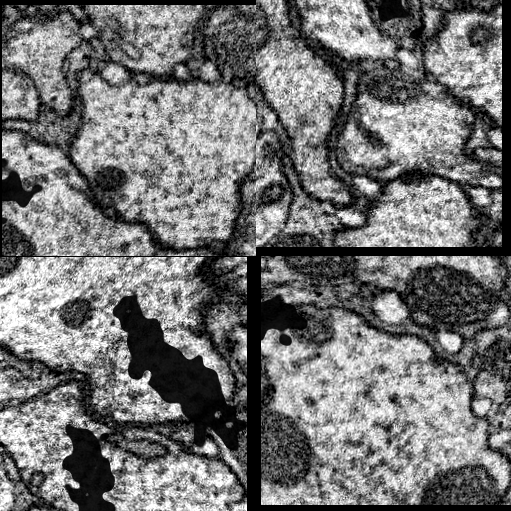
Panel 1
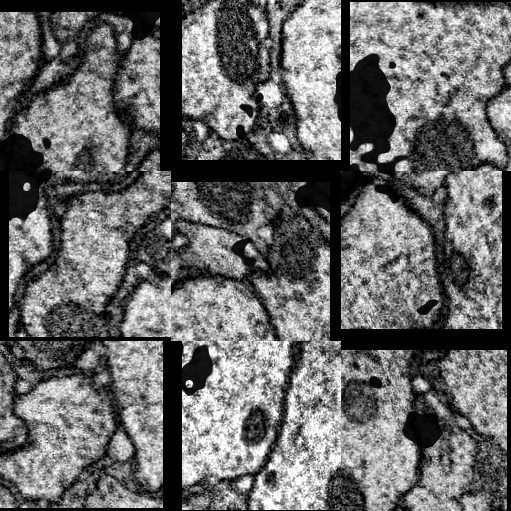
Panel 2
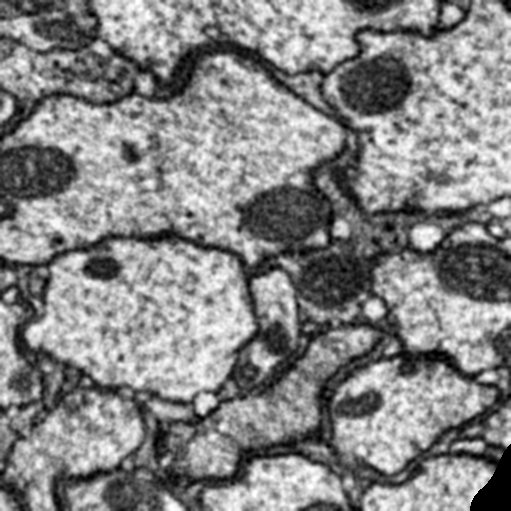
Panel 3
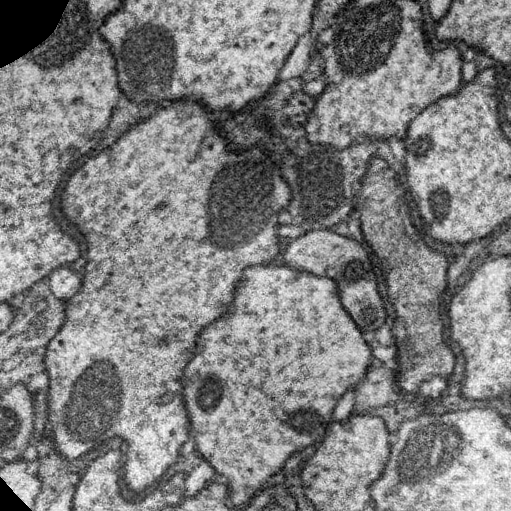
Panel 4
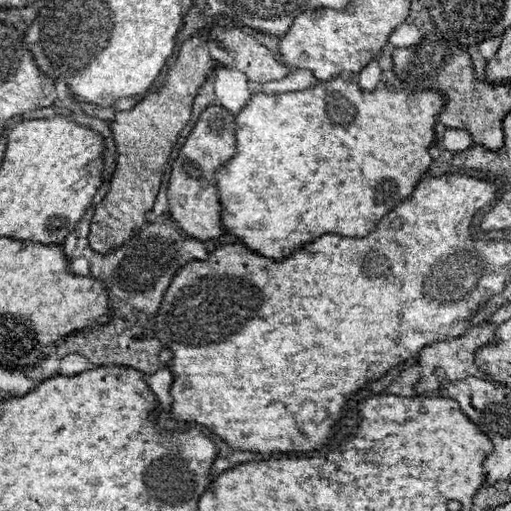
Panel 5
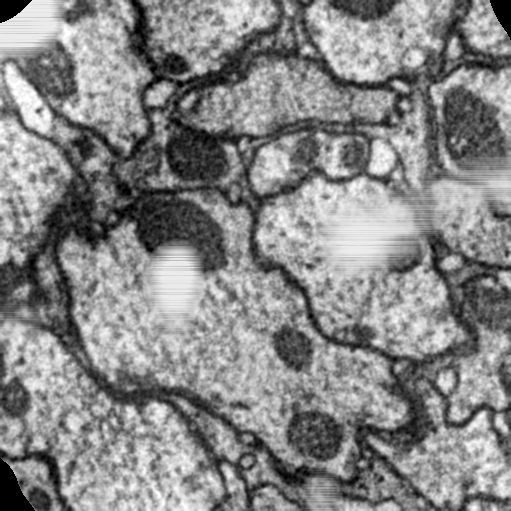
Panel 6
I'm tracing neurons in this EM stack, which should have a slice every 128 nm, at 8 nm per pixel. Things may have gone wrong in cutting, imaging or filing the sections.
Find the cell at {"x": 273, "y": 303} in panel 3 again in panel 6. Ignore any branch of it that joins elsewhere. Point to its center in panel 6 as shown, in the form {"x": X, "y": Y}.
{"x": 279, "y": 166}

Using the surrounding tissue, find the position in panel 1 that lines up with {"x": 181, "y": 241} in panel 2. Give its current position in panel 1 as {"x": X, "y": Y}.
{"x": 281, "y": 196}

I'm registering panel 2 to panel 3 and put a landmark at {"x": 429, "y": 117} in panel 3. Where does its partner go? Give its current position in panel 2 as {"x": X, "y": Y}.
{"x": 399, "y": 89}

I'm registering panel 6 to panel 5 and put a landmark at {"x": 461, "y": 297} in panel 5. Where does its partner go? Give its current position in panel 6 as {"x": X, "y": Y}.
{"x": 317, "y": 459}

